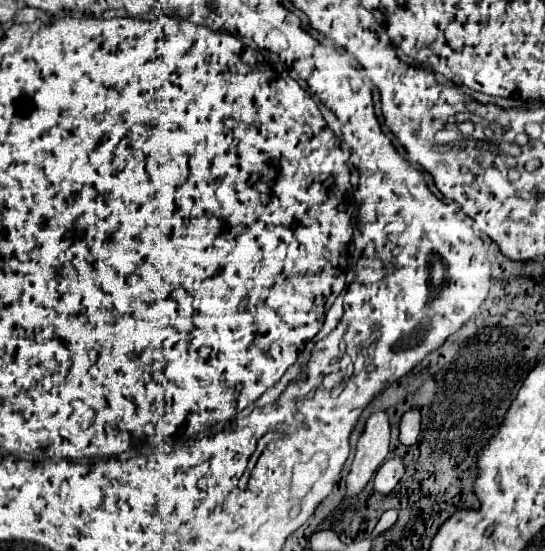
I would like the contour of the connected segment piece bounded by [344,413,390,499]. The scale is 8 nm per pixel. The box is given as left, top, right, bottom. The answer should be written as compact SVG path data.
M374 413L358 441L356 455L346 477L344 499L352 499L362 493L366 483L376 475L380 465L390 453L390 425L386 413Z

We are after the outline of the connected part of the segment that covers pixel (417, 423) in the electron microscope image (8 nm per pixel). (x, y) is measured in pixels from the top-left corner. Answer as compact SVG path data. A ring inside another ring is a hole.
M412 409L405 413L399 426L399 440L405 446L411 446L416 443L418 433L421 431L421 414L418 409Z

